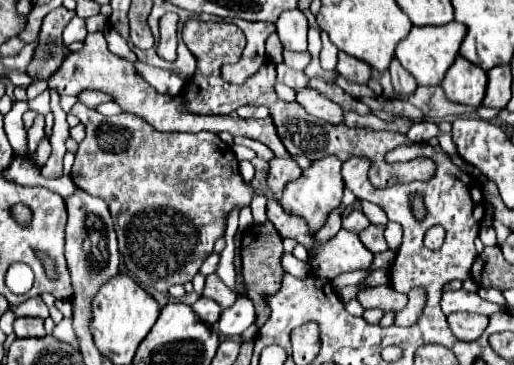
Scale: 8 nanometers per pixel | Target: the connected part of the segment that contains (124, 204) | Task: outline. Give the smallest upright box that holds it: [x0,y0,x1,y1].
[70,101,266,290]

